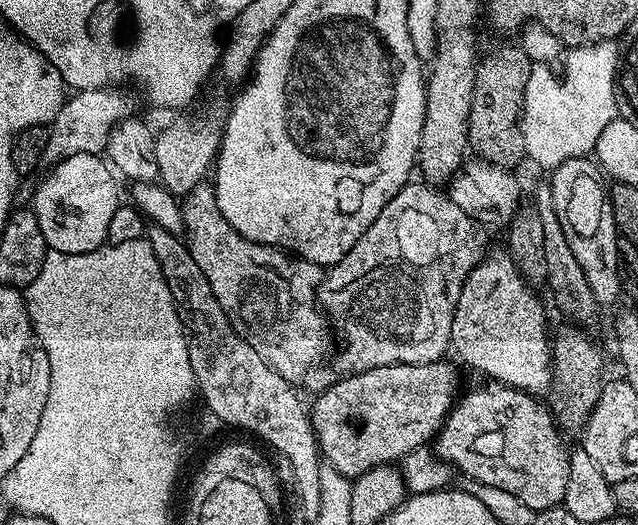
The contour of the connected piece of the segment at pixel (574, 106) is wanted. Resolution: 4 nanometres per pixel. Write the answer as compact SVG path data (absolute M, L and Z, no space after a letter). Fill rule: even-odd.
M602 38L596 43L585 45L585 85L587 97L579 97L573 89L565 87L561 77L543 65L532 64L524 87L522 101L521 130L524 133L525 154L546 171L557 168L569 158L592 154L599 135L619 115L619 93L617 82L621 65L621 47L612 38ZM597 63L601 63L601 73ZM593 65L593 67L591 67ZM614 81L615 83L609 83Z

